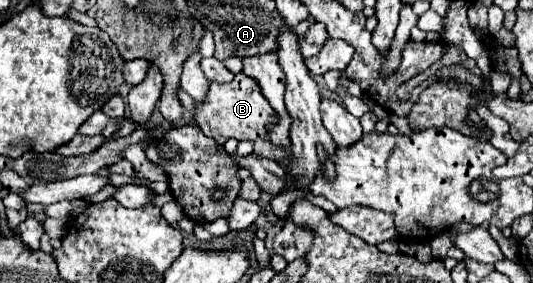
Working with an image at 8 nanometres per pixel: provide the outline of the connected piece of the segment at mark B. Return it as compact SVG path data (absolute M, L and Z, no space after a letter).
M238 73L230 83L210 83L208 93L206 93L206 101L196 101L196 113L192 115L194 121L198 123L198 127L202 129L202 133L206 137L212 137L214 141L220 141L220 145L226 143L228 137L236 137L238 141L242 139L250 139L254 141L254 153L268 157L272 161L280 161L282 149L270 143L270 139L266 137L266 125L276 121L274 109L270 107L270 103L262 97L262 93L258 91L258 83L250 77L246 77L244 73Z

